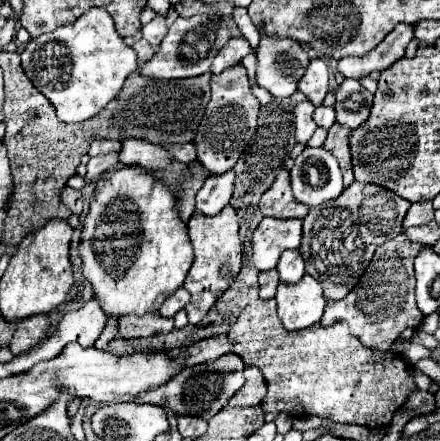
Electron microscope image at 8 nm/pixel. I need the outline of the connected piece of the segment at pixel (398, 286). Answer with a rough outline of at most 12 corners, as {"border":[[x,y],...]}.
{"border":[[403,234],[375,250],[359,284],[319,324],[349,324],[365,348],[417,330],[413,260]]}

